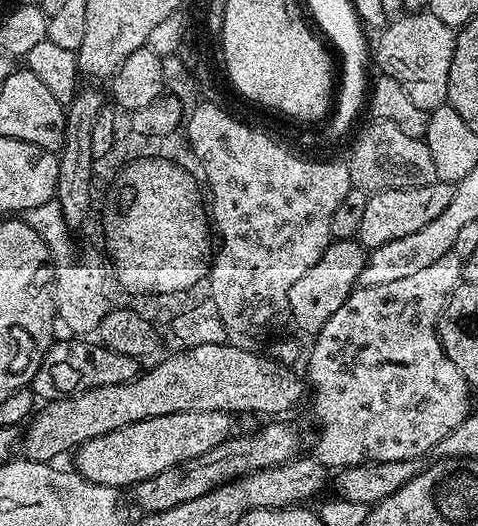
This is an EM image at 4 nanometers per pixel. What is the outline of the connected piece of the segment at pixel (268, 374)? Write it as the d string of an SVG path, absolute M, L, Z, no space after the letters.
M228 341L219 344L199 344L178 349L178 354L162 360L158 366L146 369L129 382L123 384L107 384L103 388L91 388L69 398L54 398L46 401L45 406L32 415L31 421L24 427L19 446L24 457L33 462L52 463L60 454L76 451L87 440L95 440L104 434L115 432L124 426L132 426L139 420L147 420L155 416L167 416L175 412L191 412L192 410L222 410L224 414L271 414L267 416L285 416L301 401L307 398L307 382L296 374L292 365L285 365L273 356L264 358L253 350L244 350L241 346L229 346Z

